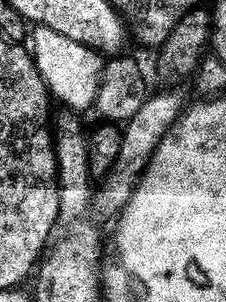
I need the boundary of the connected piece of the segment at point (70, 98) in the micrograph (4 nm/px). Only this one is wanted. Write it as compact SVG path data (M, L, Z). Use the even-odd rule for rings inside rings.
M35 25L32 29L33 55L39 76L49 90L49 95L64 104L63 107L75 112L91 109L97 96L100 77L105 65L105 57L84 43L76 42L49 27Z

